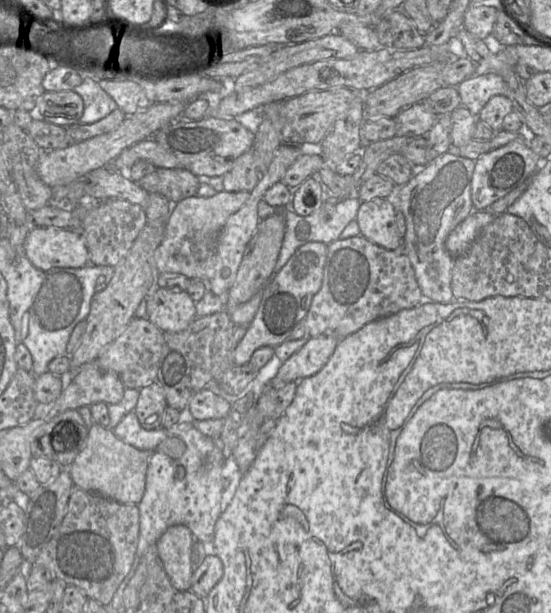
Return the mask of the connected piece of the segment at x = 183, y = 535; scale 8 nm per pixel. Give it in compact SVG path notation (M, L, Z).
M185 525L169 527L156 542L158 557L176 591L189 591L194 536Z

